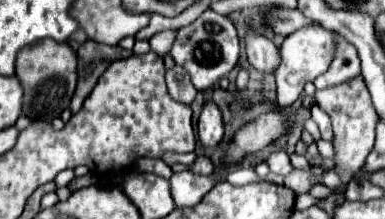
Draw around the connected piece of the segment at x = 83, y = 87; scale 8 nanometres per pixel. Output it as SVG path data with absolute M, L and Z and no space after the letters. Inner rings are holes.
M91 40L81 44L81 48L77 50L79 82L77 82L75 96L71 100L71 114L77 114L81 110L85 98L91 94L91 90L95 88L99 76L107 70L107 66L113 60L119 60L129 54L131 52L123 50L121 46L107 46L107 44L99 44L99 42L91 42Z

